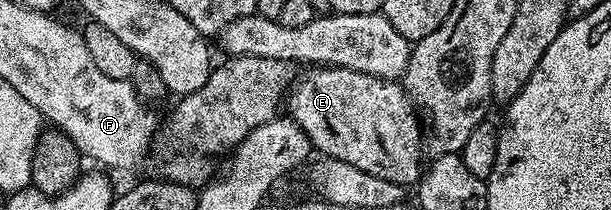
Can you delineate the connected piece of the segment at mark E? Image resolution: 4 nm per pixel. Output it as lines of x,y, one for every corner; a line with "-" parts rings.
339,66
314,68
311,71
311,74
306,74
303,78
301,75
295,81
288,94
289,117
308,136
311,147
319,155
344,160
344,164
360,168
360,172
372,172
372,176
384,176
384,180
392,180
407,188
413,187
424,173
424,130
423,127
422,130
418,127
419,115
406,92
405,85
398,80
377,78

